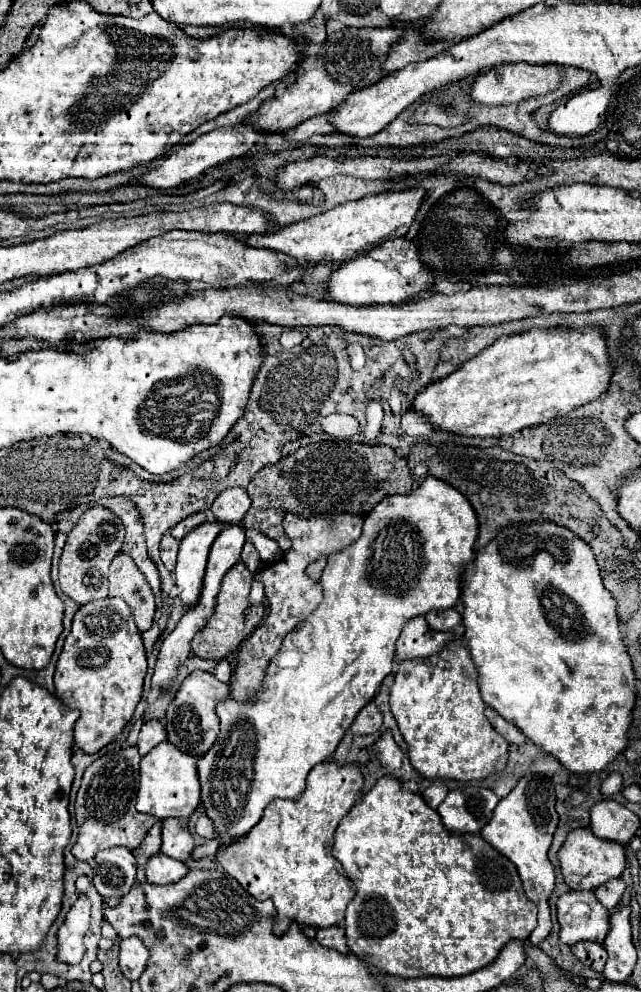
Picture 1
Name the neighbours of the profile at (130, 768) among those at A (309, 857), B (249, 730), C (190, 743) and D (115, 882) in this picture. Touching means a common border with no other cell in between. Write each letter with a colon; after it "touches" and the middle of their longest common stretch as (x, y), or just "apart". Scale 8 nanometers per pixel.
A: apart
B: apart
C: apart
D: touches (111, 847)

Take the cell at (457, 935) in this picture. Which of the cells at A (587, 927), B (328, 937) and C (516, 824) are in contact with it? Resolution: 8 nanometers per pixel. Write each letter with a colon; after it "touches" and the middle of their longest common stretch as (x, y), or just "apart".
A: apart
B: touches (345, 937)
C: touches (519, 878)

